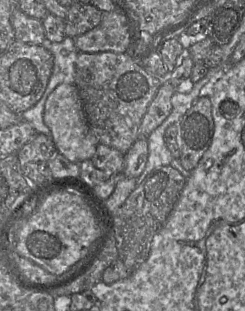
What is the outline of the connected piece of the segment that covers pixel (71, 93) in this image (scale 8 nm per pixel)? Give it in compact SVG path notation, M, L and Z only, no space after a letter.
M63 83L53 90L45 102L43 121L51 132L57 153L76 164L92 159L99 142L87 124L82 101L75 84Z

